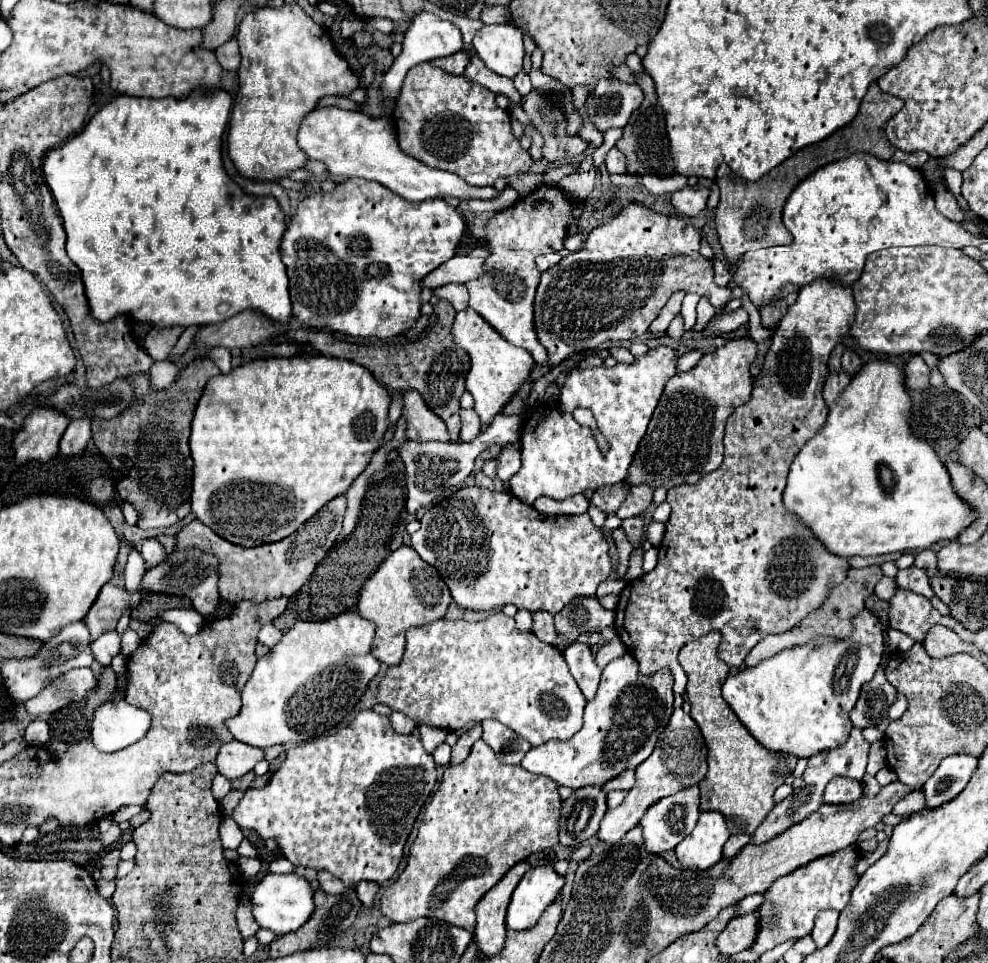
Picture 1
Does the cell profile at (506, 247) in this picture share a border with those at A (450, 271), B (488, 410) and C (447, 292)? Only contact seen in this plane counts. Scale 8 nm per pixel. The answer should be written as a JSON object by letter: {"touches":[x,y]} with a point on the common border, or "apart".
{"A":{"touches":[478,275]},"B":{"touches":[502,335]},"C":{"touches":[467,293]}}

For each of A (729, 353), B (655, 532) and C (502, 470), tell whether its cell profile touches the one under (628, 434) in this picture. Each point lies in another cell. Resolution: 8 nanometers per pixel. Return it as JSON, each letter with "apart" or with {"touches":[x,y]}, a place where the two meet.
{"A":{"touches":[649,422]},"B":"apart","C":{"touches":[519,466]}}

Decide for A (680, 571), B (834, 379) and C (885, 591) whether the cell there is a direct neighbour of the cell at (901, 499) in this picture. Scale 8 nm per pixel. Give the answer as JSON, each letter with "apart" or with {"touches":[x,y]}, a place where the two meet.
{"A":{"touches":[794,513]},"B":{"touches":[846,387]},"C":"apart"}

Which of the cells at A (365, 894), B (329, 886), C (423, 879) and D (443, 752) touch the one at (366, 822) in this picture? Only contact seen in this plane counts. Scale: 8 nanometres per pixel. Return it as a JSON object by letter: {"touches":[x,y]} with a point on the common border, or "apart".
{"A":{"touches":[367,880]},"B":{"touches":[334,876]},"C":{"touches":[432,793]},"D":{"touches":[434,759]}}

